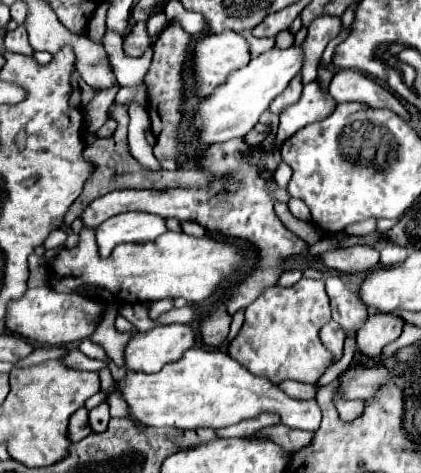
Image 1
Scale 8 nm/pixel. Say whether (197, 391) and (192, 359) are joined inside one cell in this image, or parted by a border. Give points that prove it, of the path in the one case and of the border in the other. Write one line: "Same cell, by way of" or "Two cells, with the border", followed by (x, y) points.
Same cell, by way of (190, 375)

